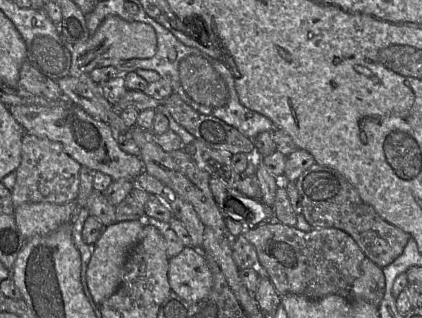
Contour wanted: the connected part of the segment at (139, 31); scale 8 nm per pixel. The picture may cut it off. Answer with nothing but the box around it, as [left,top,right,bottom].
[69,16,157,77]

